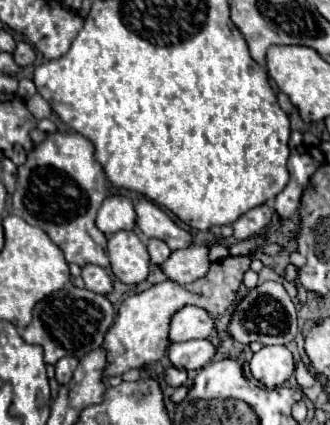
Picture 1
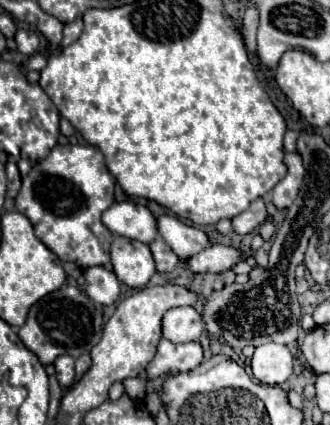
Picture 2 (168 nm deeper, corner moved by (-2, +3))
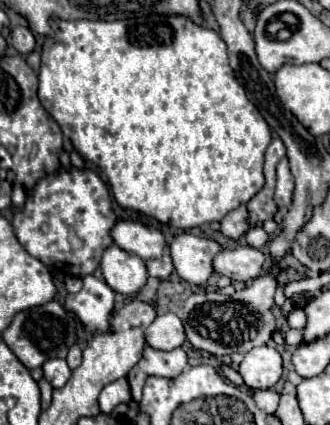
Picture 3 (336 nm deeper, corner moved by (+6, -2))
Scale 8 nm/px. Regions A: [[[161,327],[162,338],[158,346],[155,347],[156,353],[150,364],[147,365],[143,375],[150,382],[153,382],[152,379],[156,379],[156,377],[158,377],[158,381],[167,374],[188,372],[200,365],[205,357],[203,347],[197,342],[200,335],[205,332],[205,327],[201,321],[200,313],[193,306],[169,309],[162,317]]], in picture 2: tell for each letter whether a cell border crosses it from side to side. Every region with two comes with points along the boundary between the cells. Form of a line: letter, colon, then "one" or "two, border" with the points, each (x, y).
A: two, border (162, 338), (167, 338), (174, 343), (196, 341)

